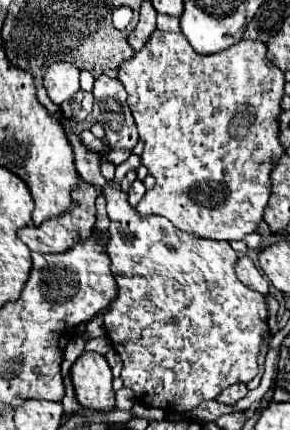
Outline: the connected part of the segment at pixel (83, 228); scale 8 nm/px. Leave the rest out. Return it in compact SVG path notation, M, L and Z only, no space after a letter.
M79 177L77 187L71 191L71 199L73 199L73 207L69 211L65 211L65 215L57 215L57 219L45 219L45 223L41 223L41 227L23 227L19 231L19 239L37 253L63 253L69 247L73 247L75 243L85 241L93 227L95 227L95 199L101 195L101 191L97 191L97 187L93 187L91 183L85 183Z

